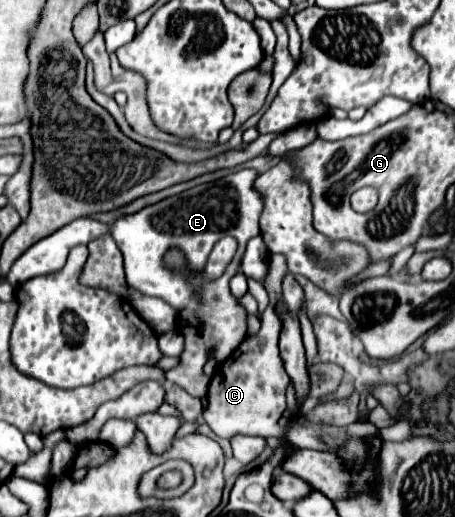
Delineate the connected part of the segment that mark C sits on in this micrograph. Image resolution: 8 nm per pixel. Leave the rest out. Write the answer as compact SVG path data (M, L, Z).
M270 256L268 258L268 278L264 278L264 288L272 298L268 308L260 314L260 330L240 342L240 346L250 346L250 354L254 354L256 362L250 362L250 354L240 354L236 351L228 360L220 362L216 366L216 372L211 377L204 406L204 422L212 428L212 432L220 438L230 439L234 434L248 434L248 436L276 436L282 432L278 426L278 420L284 412L286 400L286 388L290 384L290 378L284 370L280 352L278 352L278 336L282 330L282 318L276 312L276 306L280 304L280 280L288 272L286 258L284 256Z

